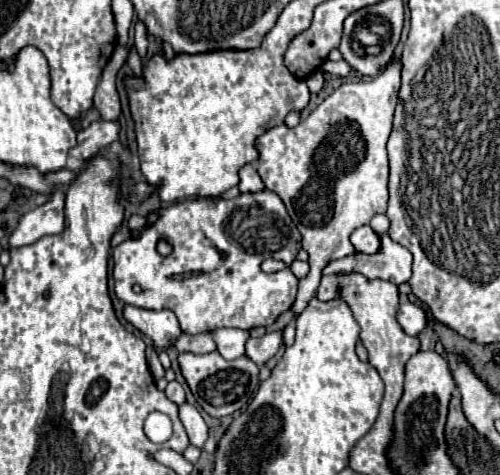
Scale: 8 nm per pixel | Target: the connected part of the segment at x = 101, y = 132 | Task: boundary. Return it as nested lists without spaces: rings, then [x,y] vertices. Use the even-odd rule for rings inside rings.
[[[95,121],[87,129],[79,131],[77,145],[69,151],[71,157],[77,157],[79,161],[87,161],[97,155],[101,147],[111,145],[119,135],[119,123],[117,121]]]

